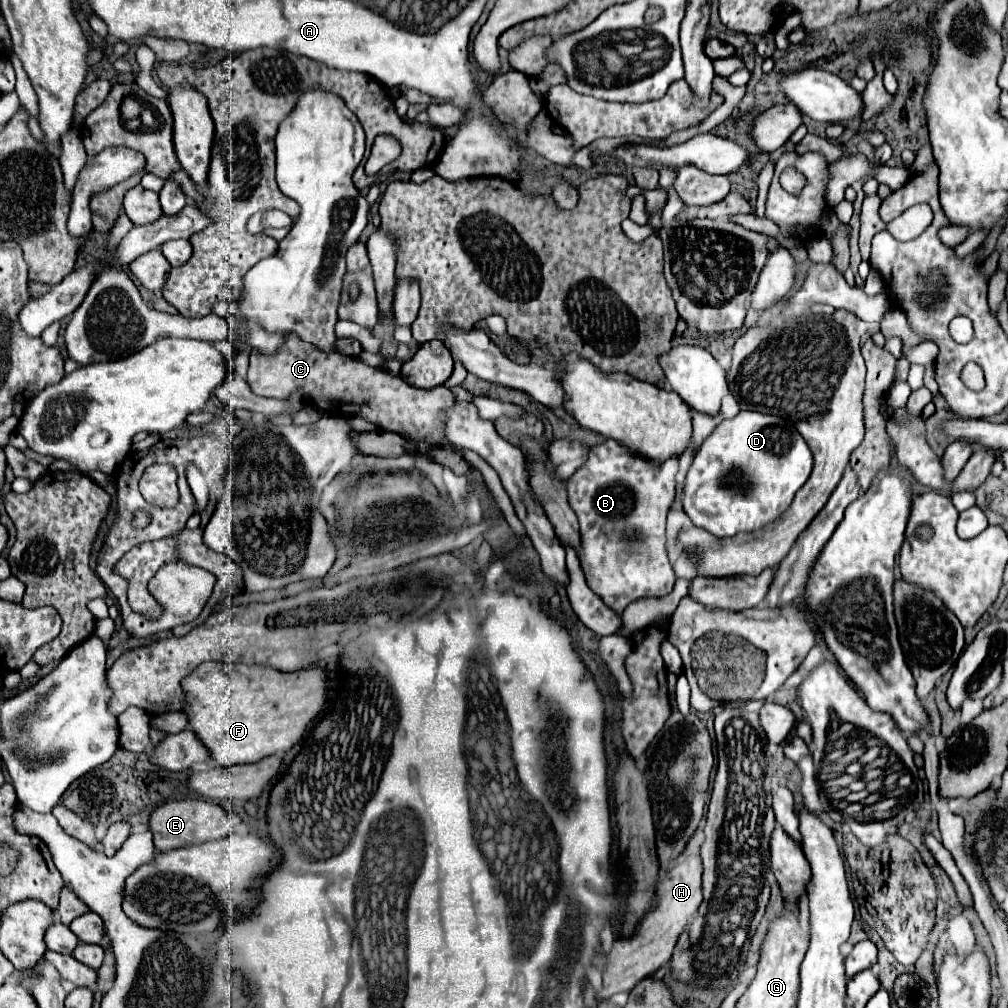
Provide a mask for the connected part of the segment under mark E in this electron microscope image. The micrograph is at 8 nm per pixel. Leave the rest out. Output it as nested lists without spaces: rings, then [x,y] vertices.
[[[190,798],[190,800],[182,800],[182,802],[166,802],[150,814],[150,830],[154,836],[154,848],[158,852],[224,838],[228,832],[234,830],[236,824],[240,824],[238,816],[228,814],[218,804],[198,800],[198,798]]]

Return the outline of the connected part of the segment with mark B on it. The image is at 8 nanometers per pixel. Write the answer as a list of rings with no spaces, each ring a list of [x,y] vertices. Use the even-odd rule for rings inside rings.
[[[606,440],[590,450],[586,464],[568,480],[568,498],[580,520],[580,564],[588,578],[588,586],[618,614],[622,614],[630,602],[642,596],[666,596],[674,586],[676,578],[666,556],[664,528],[668,508],[674,502],[676,472],[676,456],[656,466],[632,454],[624,444]],[[624,530],[640,532],[638,540],[628,542],[622,538]]]

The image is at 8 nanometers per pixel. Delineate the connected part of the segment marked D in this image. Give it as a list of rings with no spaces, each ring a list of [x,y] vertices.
[[[742,410],[738,416],[722,420],[698,448],[684,482],[684,512],[690,516],[694,526],[718,538],[734,536],[738,532],[754,532],[788,510],[794,494],[804,486],[810,472],[812,452],[790,422],[778,416]]]

